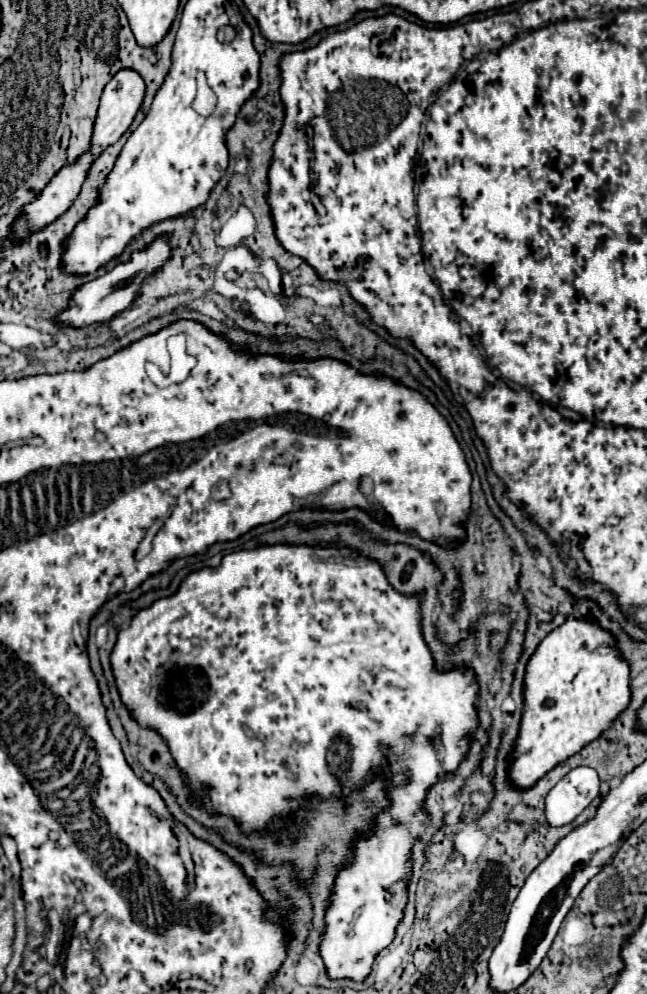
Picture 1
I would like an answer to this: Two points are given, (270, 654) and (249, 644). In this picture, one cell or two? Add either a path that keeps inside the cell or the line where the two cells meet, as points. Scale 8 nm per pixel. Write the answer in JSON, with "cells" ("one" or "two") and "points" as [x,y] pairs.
{"cells":"one","points":[[268,649]]}

